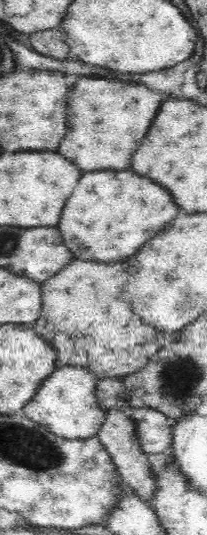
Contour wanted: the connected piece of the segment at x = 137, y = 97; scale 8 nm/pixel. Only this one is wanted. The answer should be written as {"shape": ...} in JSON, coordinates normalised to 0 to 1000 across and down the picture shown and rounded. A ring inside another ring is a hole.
{"shape":[[[377,146],[329,176],[329,232],[319,254],[280,284],[338,295],[377,314],[435,321],[464,314],[599,318],[628,307],[647,277],[725,236],[725,221],[754,217],[783,183],[676,157],[512,150],[512,146]]]}

